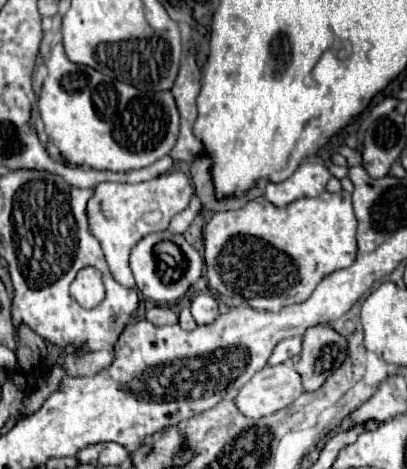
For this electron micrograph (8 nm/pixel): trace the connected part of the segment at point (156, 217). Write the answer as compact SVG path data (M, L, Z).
M173 169L163 173L163 177L155 177L143 183L99 183L93 189L93 197L87 203L87 219L89 231L97 237L103 247L109 269L125 287L135 287L135 279L129 269L129 253L131 249L149 233L165 231L169 221L189 207L193 195L193 187L189 177L181 169Z

